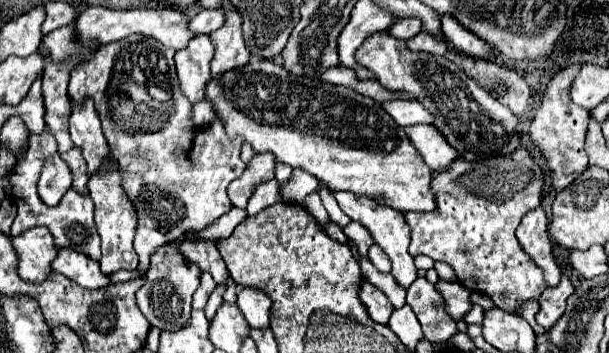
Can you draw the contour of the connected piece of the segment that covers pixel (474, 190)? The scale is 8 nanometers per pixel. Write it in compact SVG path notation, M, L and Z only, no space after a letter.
M517 148L513 154L481 162L467 162L463 158L455 158L455 162L447 166L447 170L439 170L439 174L433 174L431 190L435 194L437 208L433 212L405 214L405 220L411 226L411 246L409 246L411 256L425 254L433 260L447 262L455 270L457 280L471 292L487 294L495 302L495 306L505 312L517 312L523 302L537 300L547 288L543 270L539 270L539 266L531 262L531 258L523 252L523 248L515 238L515 230L523 214L541 203L543 180L545 174L533 160L531 150L527 148Z

